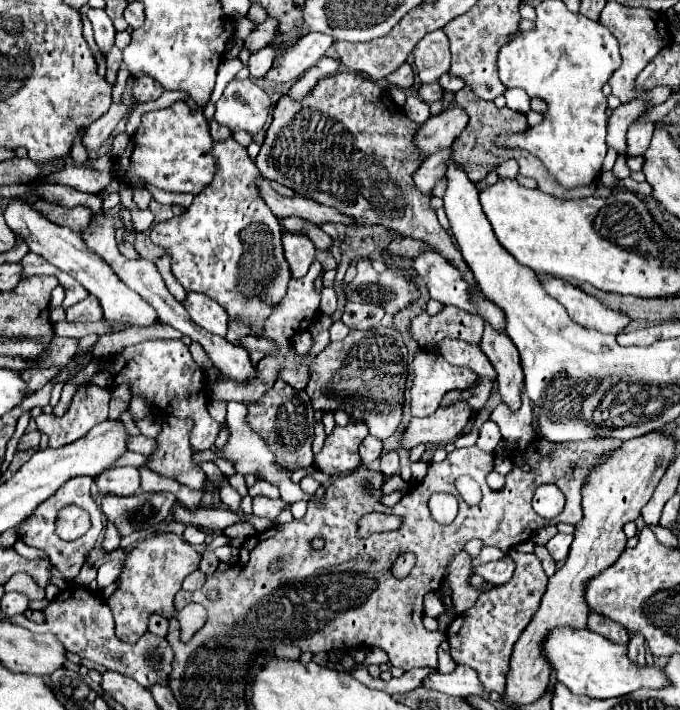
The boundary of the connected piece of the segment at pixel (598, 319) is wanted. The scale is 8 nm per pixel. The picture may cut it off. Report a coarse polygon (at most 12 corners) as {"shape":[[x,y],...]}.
{"shape":[[538,275],[578,325],[618,335],[630,323],[576,285]]}

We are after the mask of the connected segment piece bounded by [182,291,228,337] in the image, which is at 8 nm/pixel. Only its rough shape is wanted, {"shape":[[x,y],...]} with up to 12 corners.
{"shape":[[188,291],[190,319],[202,329],[228,331],[226,311],[208,295]]}

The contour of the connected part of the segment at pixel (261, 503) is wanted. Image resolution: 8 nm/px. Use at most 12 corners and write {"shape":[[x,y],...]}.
{"shape":[[252,499],[252,515],[274,519],[288,503],[282,499]]}

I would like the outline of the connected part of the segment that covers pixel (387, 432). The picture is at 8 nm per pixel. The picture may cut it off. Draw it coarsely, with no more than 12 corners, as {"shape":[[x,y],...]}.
{"shape":[[350,331],[312,361],[316,411],[344,409],[380,441],[402,423],[408,347]]}

